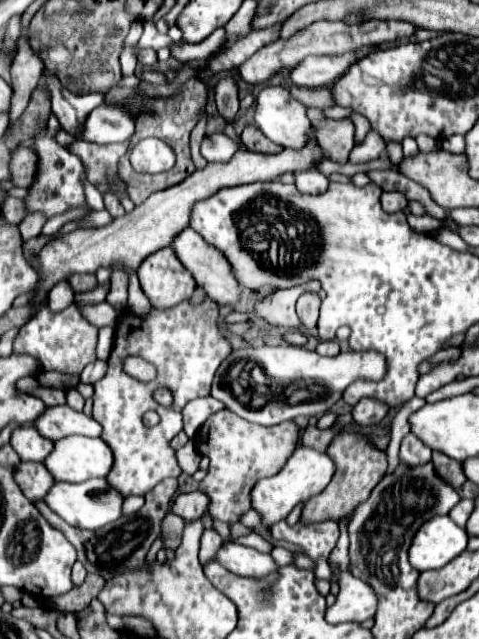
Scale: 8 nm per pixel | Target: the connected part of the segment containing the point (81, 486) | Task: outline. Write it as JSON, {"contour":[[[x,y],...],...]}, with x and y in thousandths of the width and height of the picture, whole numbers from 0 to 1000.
{"contour":[[[180,750],[171,756],[134,756],[113,753],[113,762],[96,772],[96,790],[121,803],[146,822],[163,822],[171,828],[205,828],[221,818],[242,815],[255,806],[255,778],[246,768],[225,762],[221,750]]]}

